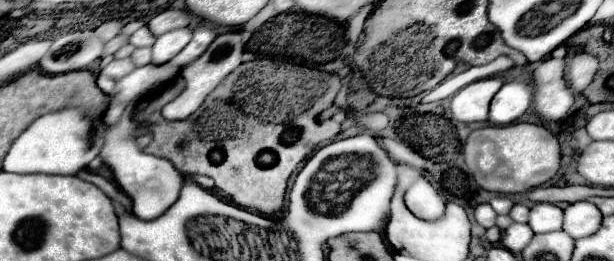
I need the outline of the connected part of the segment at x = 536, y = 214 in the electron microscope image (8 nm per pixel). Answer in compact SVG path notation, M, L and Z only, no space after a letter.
M536 203L530 211L530 221L534 233L550 233L562 229L562 209L552 203Z

